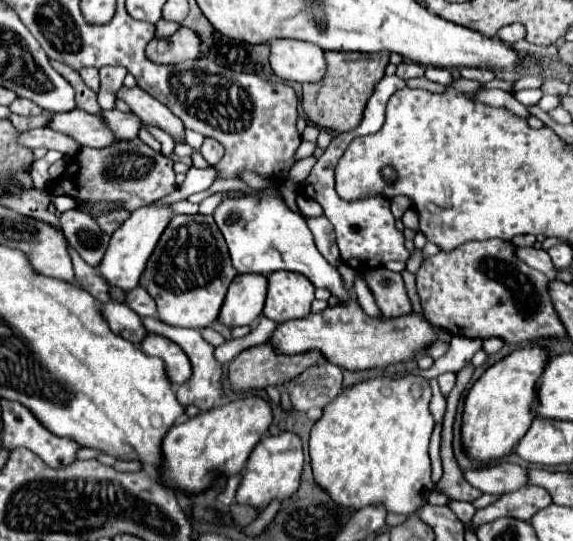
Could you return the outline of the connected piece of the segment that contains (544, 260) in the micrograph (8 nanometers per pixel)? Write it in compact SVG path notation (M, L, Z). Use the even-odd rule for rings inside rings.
M528 247L528 249L518 249L516 255L530 265L532 269L544 273L550 280L556 280L557 270L555 269L550 256L544 249L536 249L536 247Z

